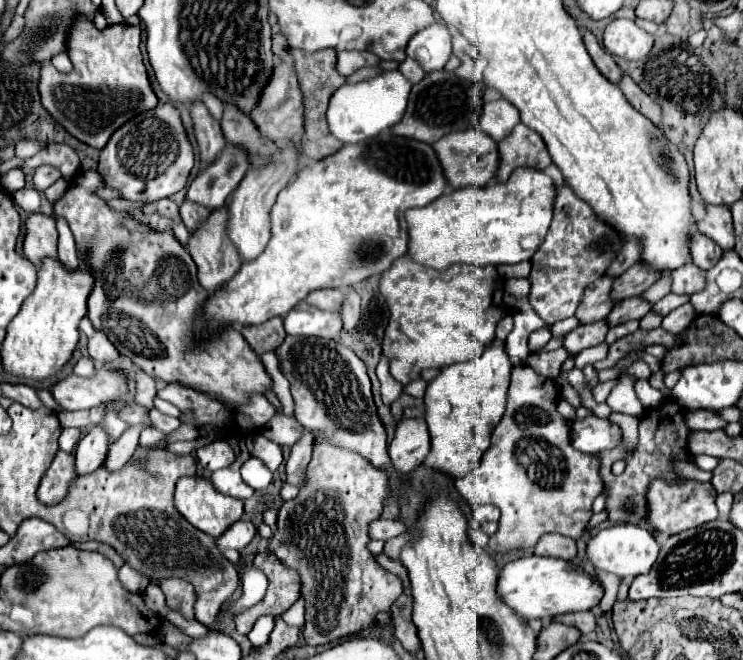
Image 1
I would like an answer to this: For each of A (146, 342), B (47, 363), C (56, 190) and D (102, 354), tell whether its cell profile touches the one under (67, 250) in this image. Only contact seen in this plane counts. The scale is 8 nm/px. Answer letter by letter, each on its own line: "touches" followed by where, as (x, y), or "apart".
A: touches (71, 233)
B: touches (66, 265)
C: apart
D: apart

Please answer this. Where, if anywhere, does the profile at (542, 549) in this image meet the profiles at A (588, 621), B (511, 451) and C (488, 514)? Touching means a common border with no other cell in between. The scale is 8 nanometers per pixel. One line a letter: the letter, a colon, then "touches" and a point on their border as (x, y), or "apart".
A: apart
B: touches (554, 532)
C: apart

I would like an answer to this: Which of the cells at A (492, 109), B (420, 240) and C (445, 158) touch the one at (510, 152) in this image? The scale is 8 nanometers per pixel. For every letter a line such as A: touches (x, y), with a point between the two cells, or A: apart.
A: touches (509, 134)
B: touches (516, 169)
C: touches (498, 161)

